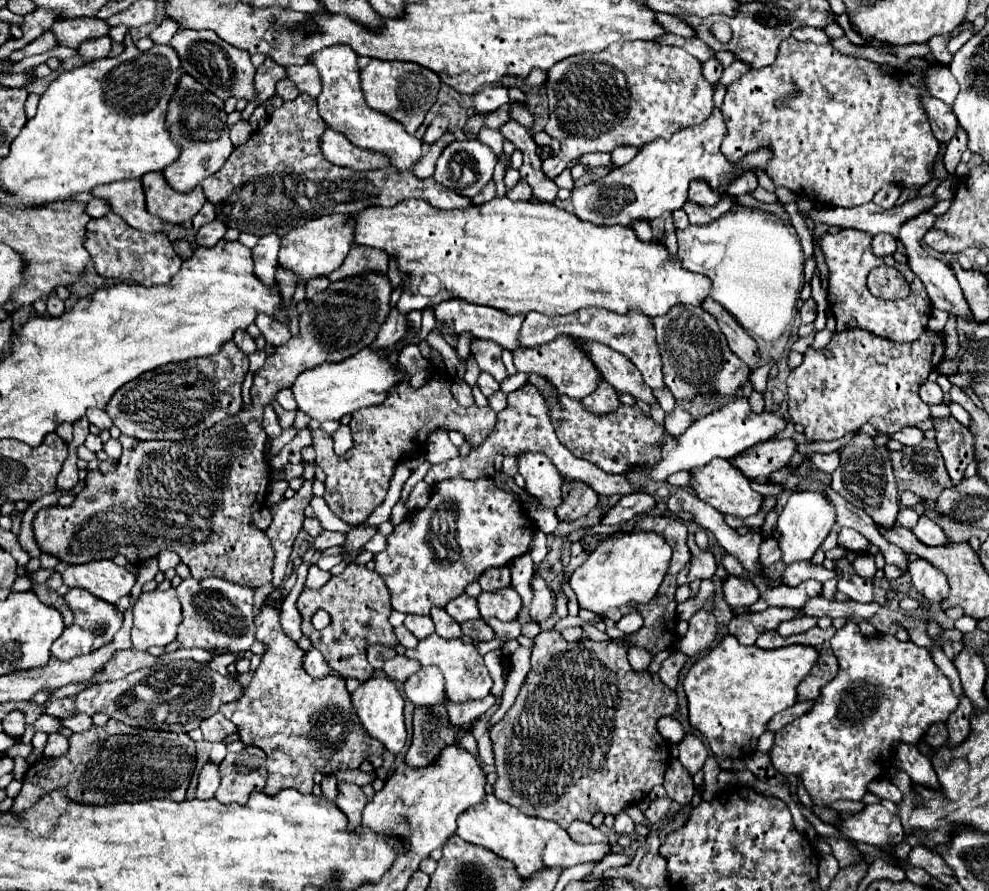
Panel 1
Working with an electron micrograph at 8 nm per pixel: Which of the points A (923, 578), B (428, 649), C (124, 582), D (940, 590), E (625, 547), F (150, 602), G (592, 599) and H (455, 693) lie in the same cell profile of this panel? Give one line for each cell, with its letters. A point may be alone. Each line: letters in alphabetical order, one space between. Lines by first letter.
A D
B H
C
E G
F

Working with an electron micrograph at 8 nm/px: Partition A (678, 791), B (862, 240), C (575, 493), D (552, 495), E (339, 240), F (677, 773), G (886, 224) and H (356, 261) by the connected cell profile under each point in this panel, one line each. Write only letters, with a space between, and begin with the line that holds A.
A F
B
C
D
E
G
H

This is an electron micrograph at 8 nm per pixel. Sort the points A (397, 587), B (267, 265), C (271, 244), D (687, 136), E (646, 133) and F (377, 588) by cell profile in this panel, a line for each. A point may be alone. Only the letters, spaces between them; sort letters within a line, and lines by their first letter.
A
B C
D
E
F

